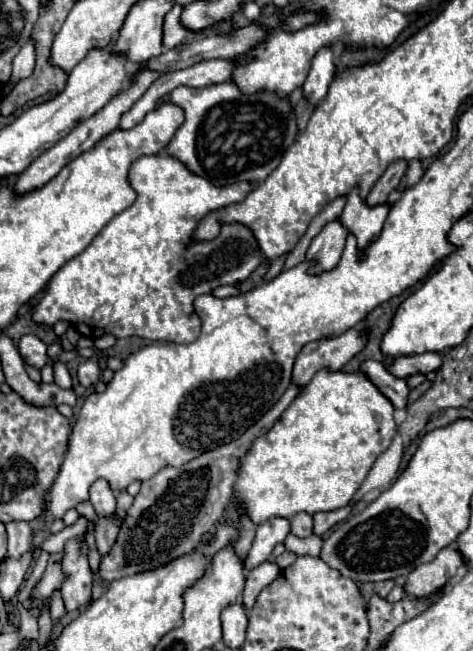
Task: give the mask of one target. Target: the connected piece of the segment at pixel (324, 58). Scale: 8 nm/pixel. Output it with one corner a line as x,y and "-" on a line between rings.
324,46
320,48
314,58
312,58
312,64
310,64
310,72
308,72
308,78
304,80
302,84
302,90
304,90
304,96
316,104
318,100
324,98
324,94
328,92
328,86
334,78
334,72
336,72
336,66
334,66
334,54
332,54
332,48
330,46

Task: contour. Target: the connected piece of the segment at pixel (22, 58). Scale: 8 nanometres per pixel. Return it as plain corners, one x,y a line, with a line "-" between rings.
28,40
20,52
16,54
14,58
14,66
12,66
12,82
18,82
22,78
28,78
32,74
36,66
36,42
34,40

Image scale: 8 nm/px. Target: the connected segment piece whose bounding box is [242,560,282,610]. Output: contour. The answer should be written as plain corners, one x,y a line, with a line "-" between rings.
266,560
262,562
260,566
248,570
248,576
246,576
246,588
244,588
244,596
242,596
242,602
244,606
250,610
258,598
258,594
268,586
272,584
278,574
280,574
280,566
274,562
274,560

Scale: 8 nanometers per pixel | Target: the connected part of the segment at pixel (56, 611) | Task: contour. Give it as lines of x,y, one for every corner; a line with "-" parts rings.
54,590
52,594
52,602
50,602
50,614
54,620
58,620
62,614
64,614
64,600
62,600
62,594
60,590

